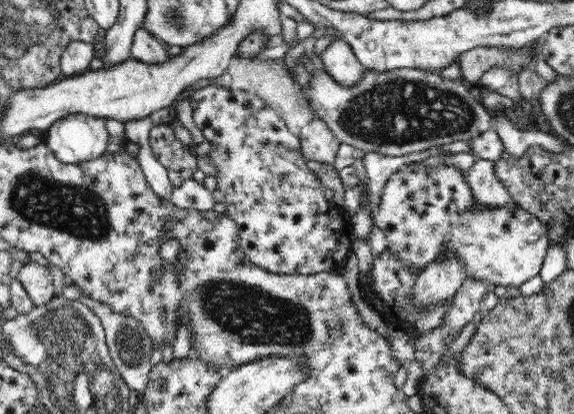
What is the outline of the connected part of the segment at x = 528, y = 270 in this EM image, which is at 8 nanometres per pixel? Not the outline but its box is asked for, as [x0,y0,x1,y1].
[373,163,552,288]

